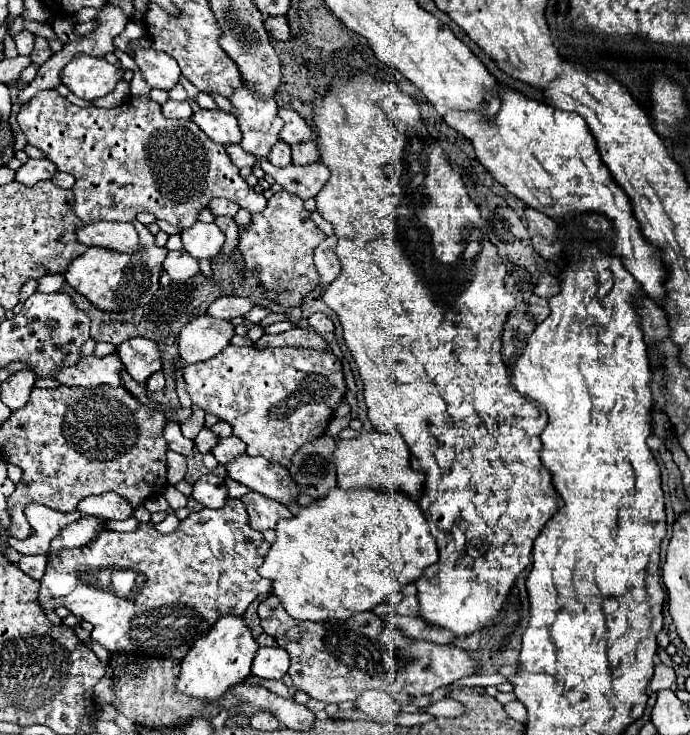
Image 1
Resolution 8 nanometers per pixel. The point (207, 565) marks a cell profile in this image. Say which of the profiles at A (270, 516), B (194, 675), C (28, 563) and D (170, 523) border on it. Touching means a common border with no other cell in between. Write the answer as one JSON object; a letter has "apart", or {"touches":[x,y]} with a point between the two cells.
{"A":{"touches":[247,517]},"B":{"touches":[208,630]},"C":{"touches":[44,570]},"D":{"touches":[163,533]}}

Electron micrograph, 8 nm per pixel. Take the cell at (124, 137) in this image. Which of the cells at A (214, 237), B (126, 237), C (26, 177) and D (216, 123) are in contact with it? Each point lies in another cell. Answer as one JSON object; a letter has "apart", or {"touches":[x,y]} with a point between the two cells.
{"A":{"touches":[190,226]},"B":{"touches":[107,220]},"C":{"touches":[51,161]},"D":{"touches":[206,133]}}

